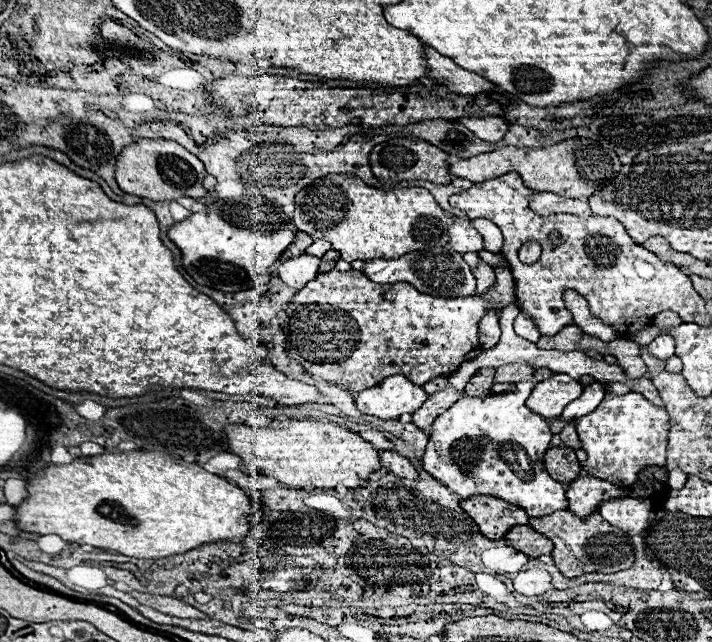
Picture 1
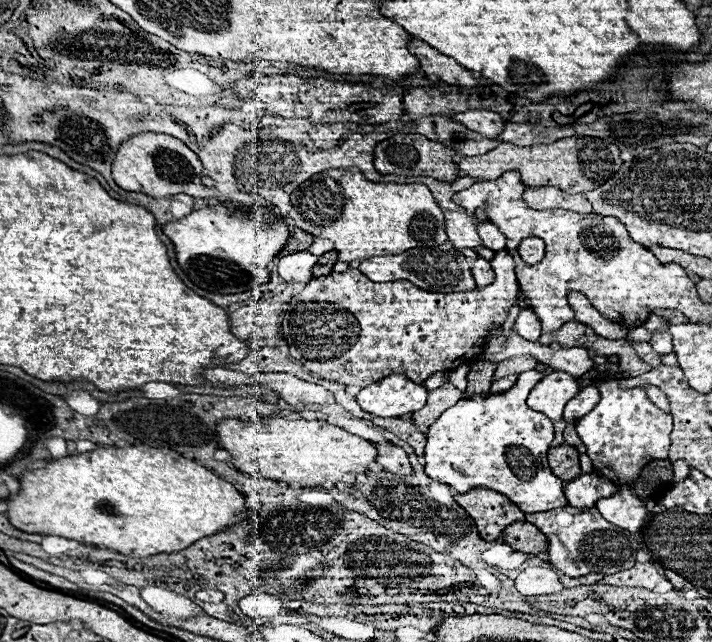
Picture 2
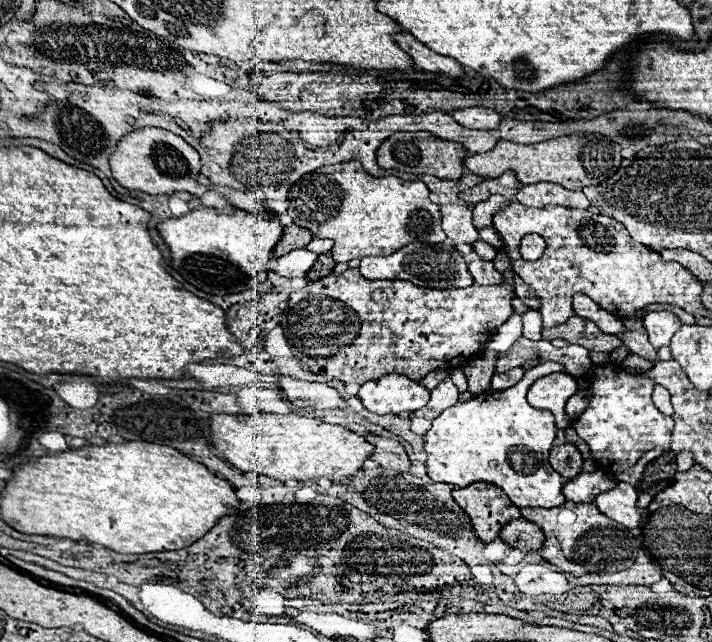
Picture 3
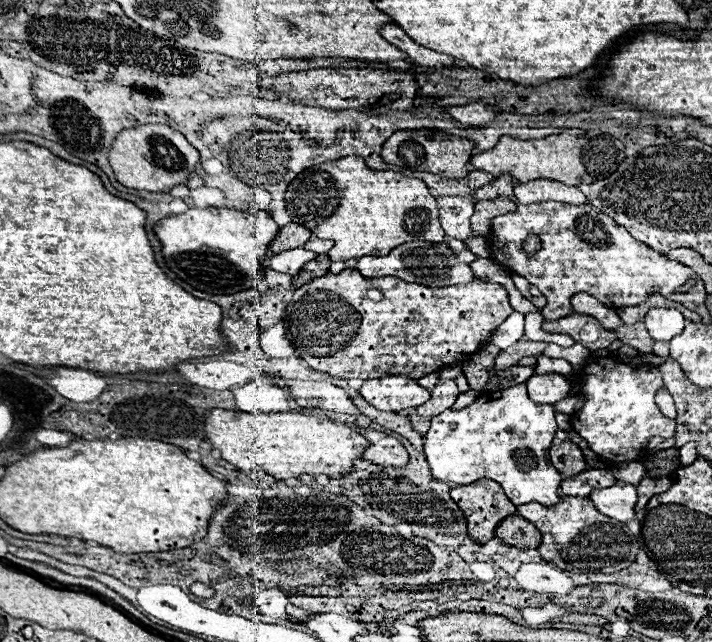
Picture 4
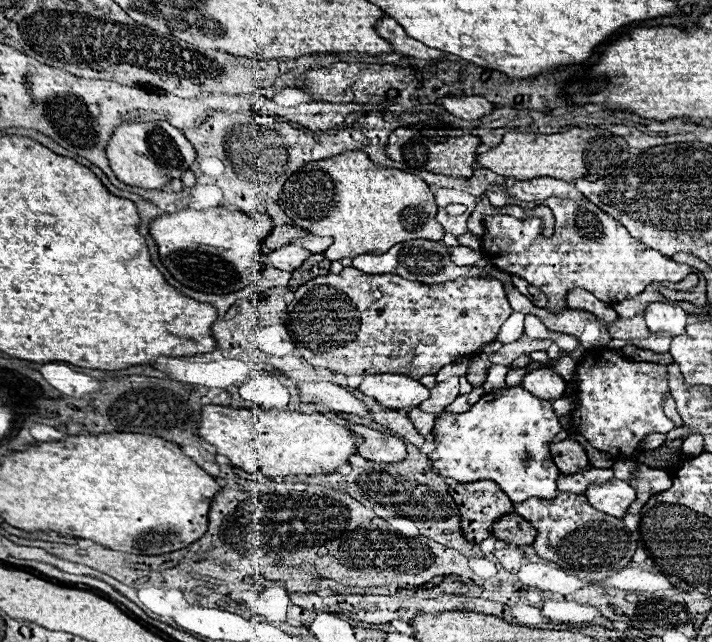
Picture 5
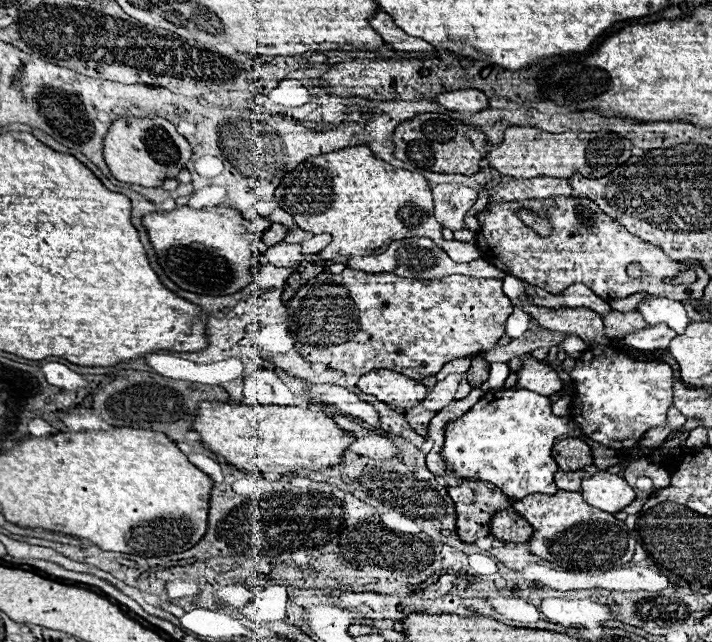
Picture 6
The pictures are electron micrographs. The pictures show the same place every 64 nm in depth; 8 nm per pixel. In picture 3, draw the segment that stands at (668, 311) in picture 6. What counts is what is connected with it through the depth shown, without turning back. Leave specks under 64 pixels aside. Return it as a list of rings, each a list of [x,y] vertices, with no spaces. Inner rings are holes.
[[[648,312],[644,316],[644,328],[654,348],[670,346],[674,332],[680,328],[680,320],[670,312]]]

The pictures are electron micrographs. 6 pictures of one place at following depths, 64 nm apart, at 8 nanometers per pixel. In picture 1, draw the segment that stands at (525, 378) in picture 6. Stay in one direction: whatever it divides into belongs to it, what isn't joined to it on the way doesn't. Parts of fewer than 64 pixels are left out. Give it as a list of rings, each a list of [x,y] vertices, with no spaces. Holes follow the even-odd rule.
[[[552,374],[548,380],[534,386],[526,406],[544,418],[558,418],[572,400],[580,398],[580,394],[582,386],[574,378],[566,374]]]

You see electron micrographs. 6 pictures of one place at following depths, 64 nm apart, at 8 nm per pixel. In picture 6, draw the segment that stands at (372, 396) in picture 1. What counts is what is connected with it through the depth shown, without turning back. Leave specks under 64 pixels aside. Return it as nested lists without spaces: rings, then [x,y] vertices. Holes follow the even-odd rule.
[[[374,370],[364,374],[358,382],[358,388],[396,410],[412,408],[420,404],[428,394],[428,388],[424,384],[390,370]]]

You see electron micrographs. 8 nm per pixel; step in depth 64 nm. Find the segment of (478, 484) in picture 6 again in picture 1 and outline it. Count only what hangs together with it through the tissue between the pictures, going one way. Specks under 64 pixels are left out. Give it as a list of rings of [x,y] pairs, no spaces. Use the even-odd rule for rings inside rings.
[[[474,496],[470,500],[460,500],[460,506],[490,540],[502,540],[510,528],[530,524],[526,512],[514,508],[512,504],[506,504],[504,500],[494,500],[492,496]]]

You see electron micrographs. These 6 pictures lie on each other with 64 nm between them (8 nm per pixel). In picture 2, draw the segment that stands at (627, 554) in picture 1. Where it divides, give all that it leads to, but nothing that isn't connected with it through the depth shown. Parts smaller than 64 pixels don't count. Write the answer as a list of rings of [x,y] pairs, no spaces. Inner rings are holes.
[[[558,508],[554,512],[526,514],[526,522],[534,524],[548,538],[548,562],[570,578],[578,578],[592,572],[618,572],[622,568],[632,568],[636,564],[636,548],[628,532],[614,528],[596,508],[590,512],[578,512],[576,508]]]

